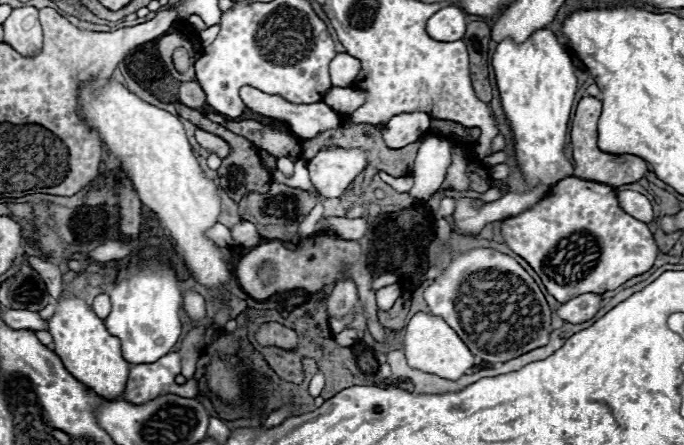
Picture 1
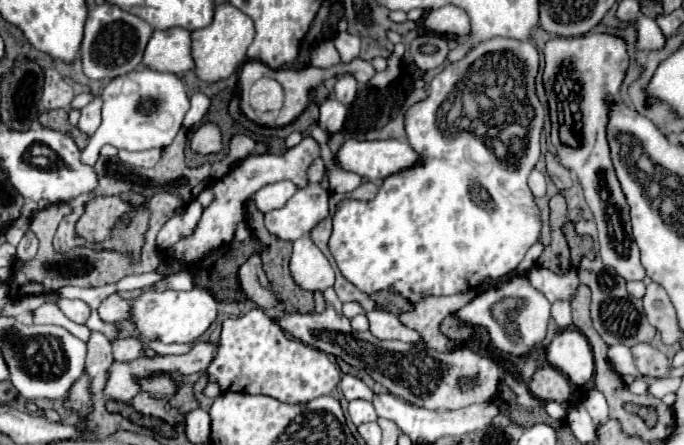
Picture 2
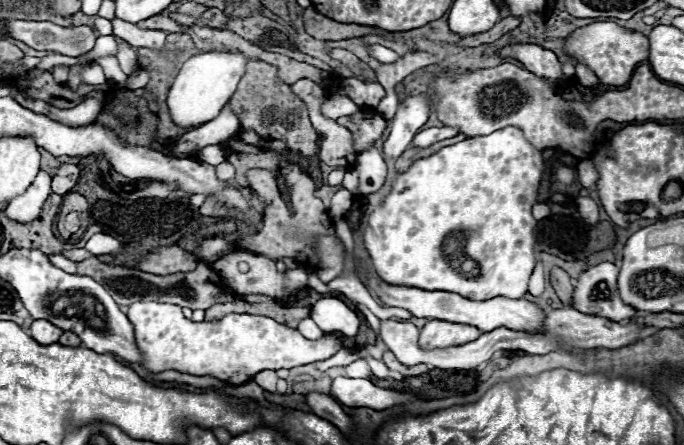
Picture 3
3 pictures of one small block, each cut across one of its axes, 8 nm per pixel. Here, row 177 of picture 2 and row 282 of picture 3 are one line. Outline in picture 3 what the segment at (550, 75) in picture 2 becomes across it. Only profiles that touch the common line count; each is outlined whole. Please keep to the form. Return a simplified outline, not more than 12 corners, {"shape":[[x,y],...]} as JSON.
{"shape":[[598,264],[576,280],[570,306],[614,322],[638,312],[620,300],[618,266]]}

